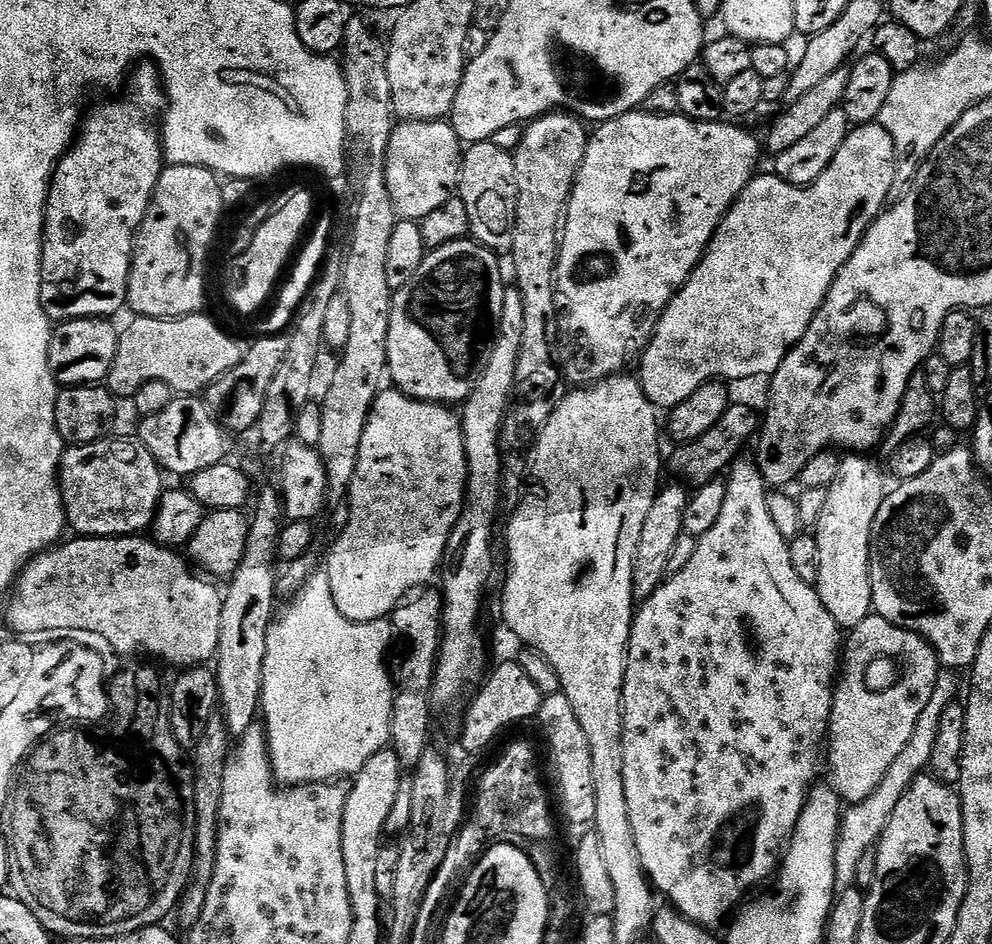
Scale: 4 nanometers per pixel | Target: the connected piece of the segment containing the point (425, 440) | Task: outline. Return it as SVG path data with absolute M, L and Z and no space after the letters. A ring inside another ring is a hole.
M384 390L377 395L368 415L366 430L362 430L362 446L358 446L354 478L346 489L348 525L345 526L344 533L333 542L332 549L328 552L328 565L326 565L328 581L330 582L330 594L334 594L334 606L338 606L338 610L345 618L359 624L369 624L372 620L391 617L393 610L400 607L405 597L424 586L419 586L419 584L426 583L436 571L436 575L441 571L442 561L445 559L448 550L448 539L464 509L468 459L464 449L464 432L460 429L461 417L457 413L455 416L452 413L455 411L443 404L428 404L425 400L416 400L412 396L407 396L405 392L391 391Z

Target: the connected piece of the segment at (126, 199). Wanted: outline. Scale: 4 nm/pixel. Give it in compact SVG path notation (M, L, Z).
M146 62L133 69L129 75L126 89L126 100L104 104L98 107L89 117L85 117L78 129L78 135L71 148L64 153L60 163L56 165L52 173L52 182L48 186L48 204L44 208L44 245L42 246L42 290L40 301L42 310L47 314L49 321L63 322L65 320L81 320L82 318L112 318L115 312L125 311L128 303L128 275L132 265L132 250L136 246L136 233L140 230L140 224L144 220L146 210L152 201L154 190L158 186L158 178L166 167L162 136L153 125L166 110L166 93L163 80L160 78L159 67Z

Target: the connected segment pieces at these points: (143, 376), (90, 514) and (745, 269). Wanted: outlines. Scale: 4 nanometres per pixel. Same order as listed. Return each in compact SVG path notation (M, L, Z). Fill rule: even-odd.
M208 314L175 316L173 320L136 316L128 329L120 332L106 387L117 398L135 397L146 382L166 382L176 394L200 394L219 376L238 366L245 355L239 342L227 336Z
M105 438L89 444L77 444L69 447L60 459L60 493L64 499L64 509L68 519L68 528L77 537L91 538L93 536L134 536L144 534L151 529L156 518L156 508L159 506L160 495L166 488L162 469L156 459L146 450L139 439L112 440Z
M853 127L844 140L842 150L838 150L838 154L834 154L834 162L830 162L827 170L807 188L796 188L775 174L769 174L769 176L757 174L752 177L746 190L742 190L742 194L732 204L731 210L722 218L714 238L708 243L708 251L700 259L700 265L690 274L688 281L678 289L676 297L668 303L666 310L661 314L656 328L652 331L652 338L648 341L648 347L639 357L638 379L640 385L646 398L651 404L656 405L657 409L676 408L709 381L731 382L730 380L752 380L755 376L772 377L778 370L778 366L782 366L786 354L799 342L802 334L806 334L806 330L810 326L810 322L814 322L834 278L840 273L842 266L846 266L846 262L850 262L854 250L858 250L862 238L868 233L868 227L876 221L881 212L885 211L886 205L889 203L888 195L892 192L892 180L894 184L897 179L896 153L891 150L868 152L864 132L863 127Z

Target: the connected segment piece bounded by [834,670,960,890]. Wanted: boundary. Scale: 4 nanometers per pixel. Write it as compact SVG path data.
M952 670L941 671L938 682L934 686L934 694L930 694L930 702L926 702L926 710L918 718L918 726L914 726L914 734L910 734L910 742L906 742L906 750L894 758L894 766L886 770L886 778L878 782L878 790L870 794L862 802L845 807L840 817L840 833L834 850L834 874L837 889L851 889L855 885L857 865L867 851L875 849L880 843L880 836L886 830L898 802L902 802L902 794L928 768L930 753L934 750L934 737L938 734L938 722L942 718L942 710L957 699L956 691L960 684L956 681L957 673Z

